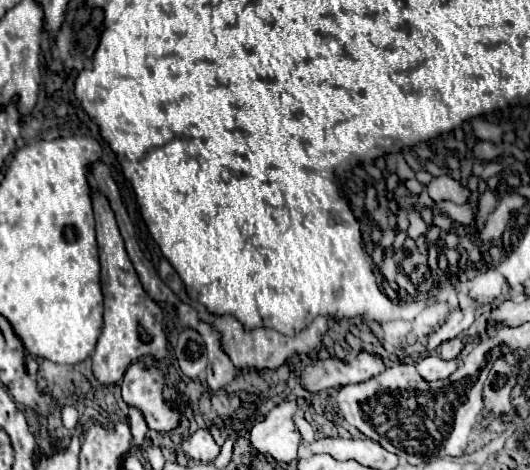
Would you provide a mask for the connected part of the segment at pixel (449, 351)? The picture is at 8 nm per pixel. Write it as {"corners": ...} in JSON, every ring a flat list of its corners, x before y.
{"corners":[[451,339,451,341,447,341,447,343,441,345,439,353,441,353,441,357,445,361,451,361,451,359,457,359,459,357,459,353,463,351,463,347,465,347,465,341,463,339]]}

